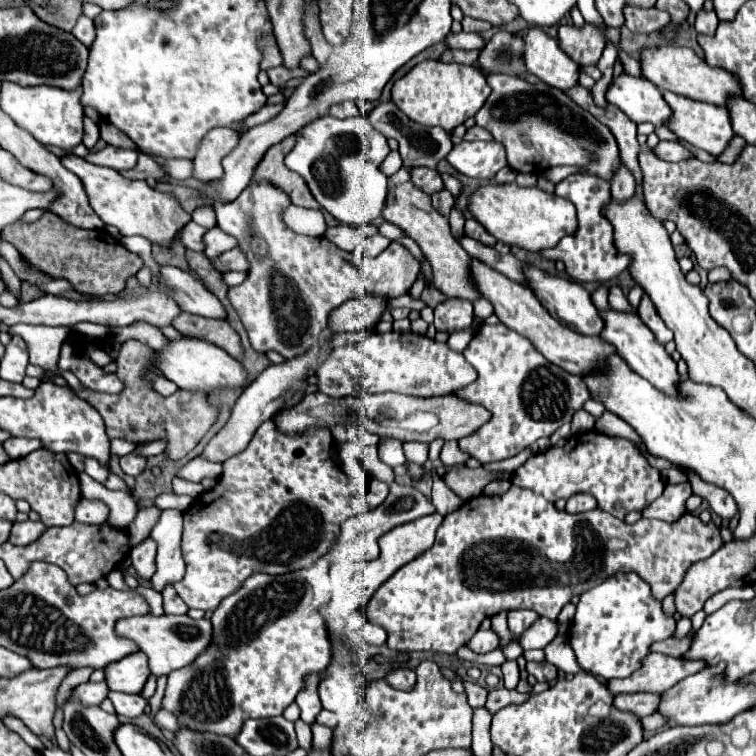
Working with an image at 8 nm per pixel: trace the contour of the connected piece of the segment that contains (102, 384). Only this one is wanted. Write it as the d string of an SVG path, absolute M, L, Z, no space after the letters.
M70 333L60 349L60 359L54 371L46 371L46 379L56 379L64 371L72 371L88 389L102 391L102 393L120 393L124 383L118 379L116 373L106 373L104 367L96 365L88 357L88 347L94 345L102 349L98 339L86 337L84 333Z

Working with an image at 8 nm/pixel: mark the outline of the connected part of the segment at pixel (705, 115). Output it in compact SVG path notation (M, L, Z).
M664 93L664 99L666 103L672 107L672 121L670 121L670 129L684 141L688 141L690 145L698 147L698 149L704 149L712 155L720 155L730 139L734 137L734 131L732 131L732 123L730 123L730 113L728 109L724 107L716 107L716 105L710 105L710 103L702 103L702 101L692 101L688 97L680 97L676 93Z

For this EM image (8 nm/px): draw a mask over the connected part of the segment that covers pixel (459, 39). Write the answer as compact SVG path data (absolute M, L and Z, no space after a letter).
M450 33L446 39L450 49L482 49L484 47L484 39L478 33Z

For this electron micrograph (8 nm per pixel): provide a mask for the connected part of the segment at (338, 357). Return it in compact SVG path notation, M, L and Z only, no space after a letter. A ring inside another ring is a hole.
M384 333L370 335L360 343L336 347L328 359L318 367L318 391L328 397L372 395L394 391L414 397L438 397L466 387L476 379L476 371L462 353L454 353L446 343L438 343L416 333Z

